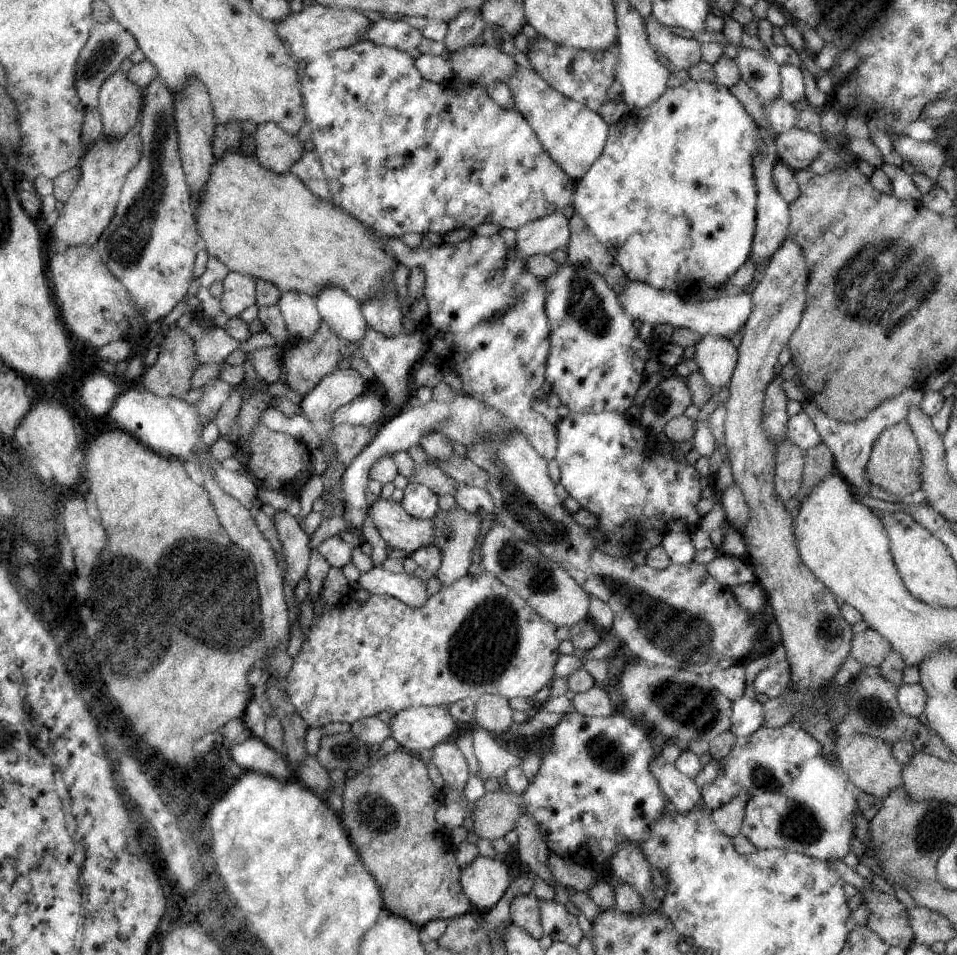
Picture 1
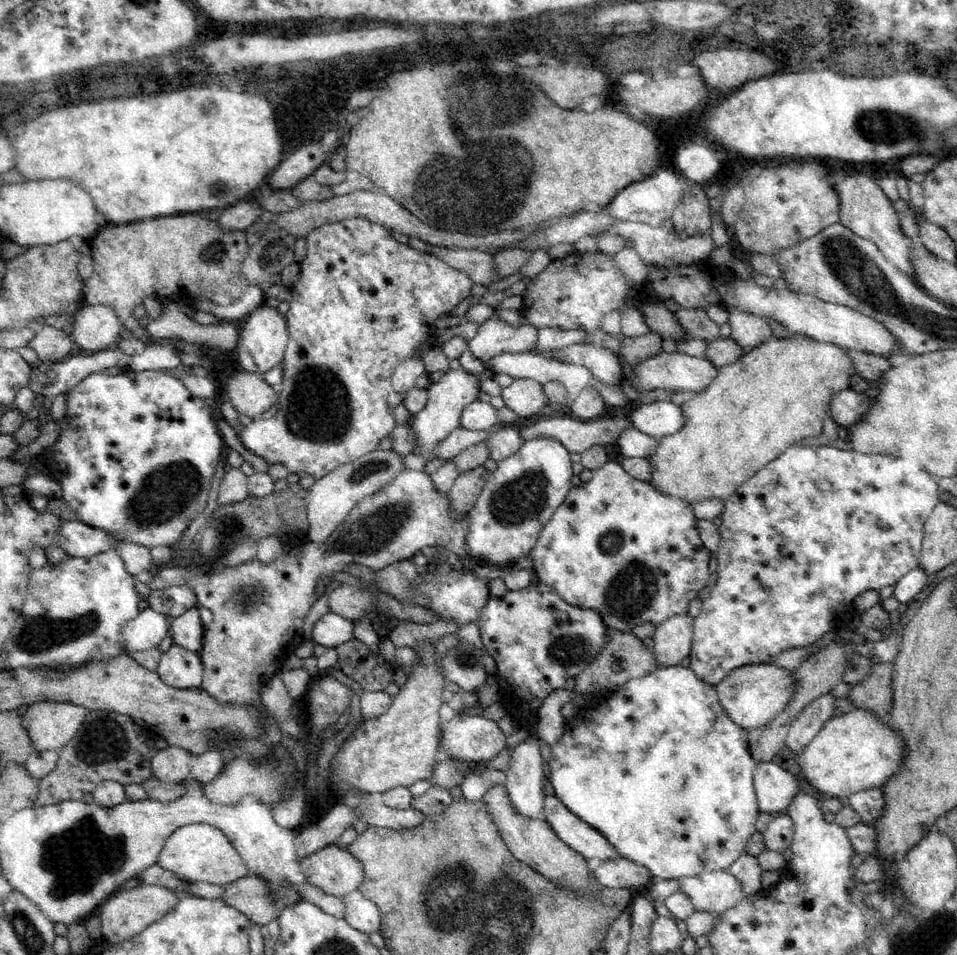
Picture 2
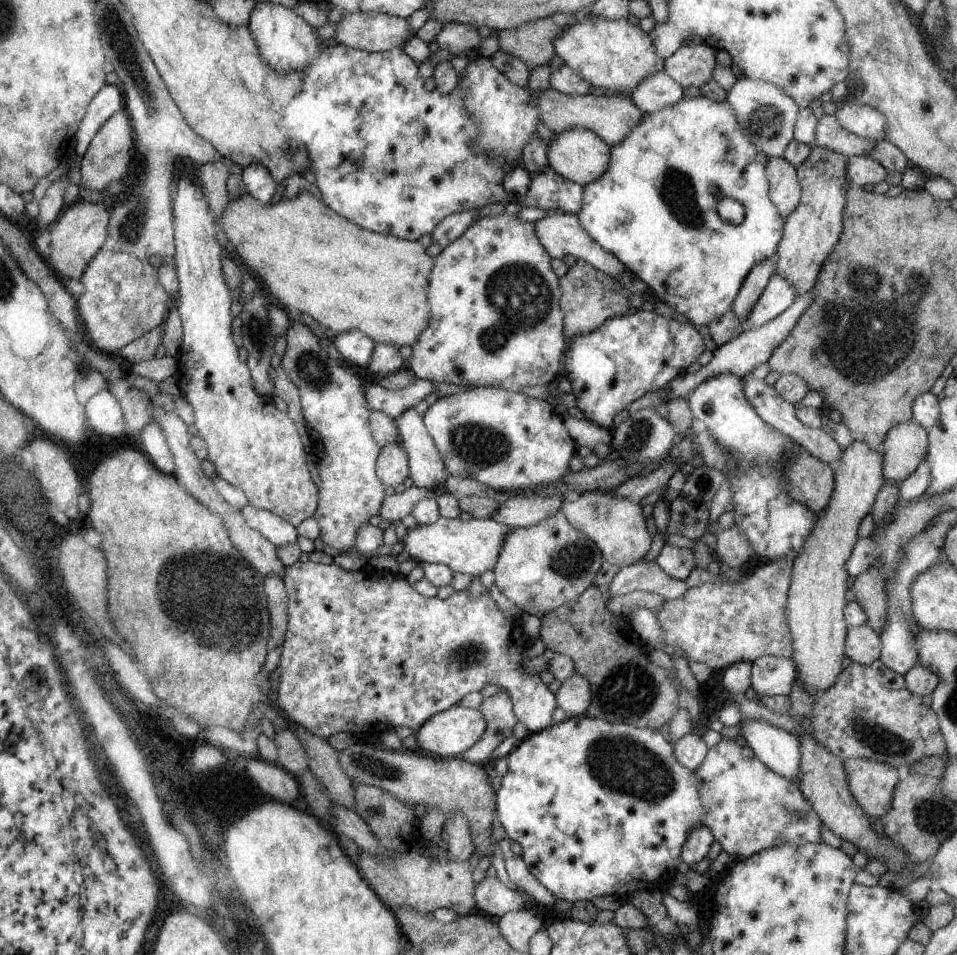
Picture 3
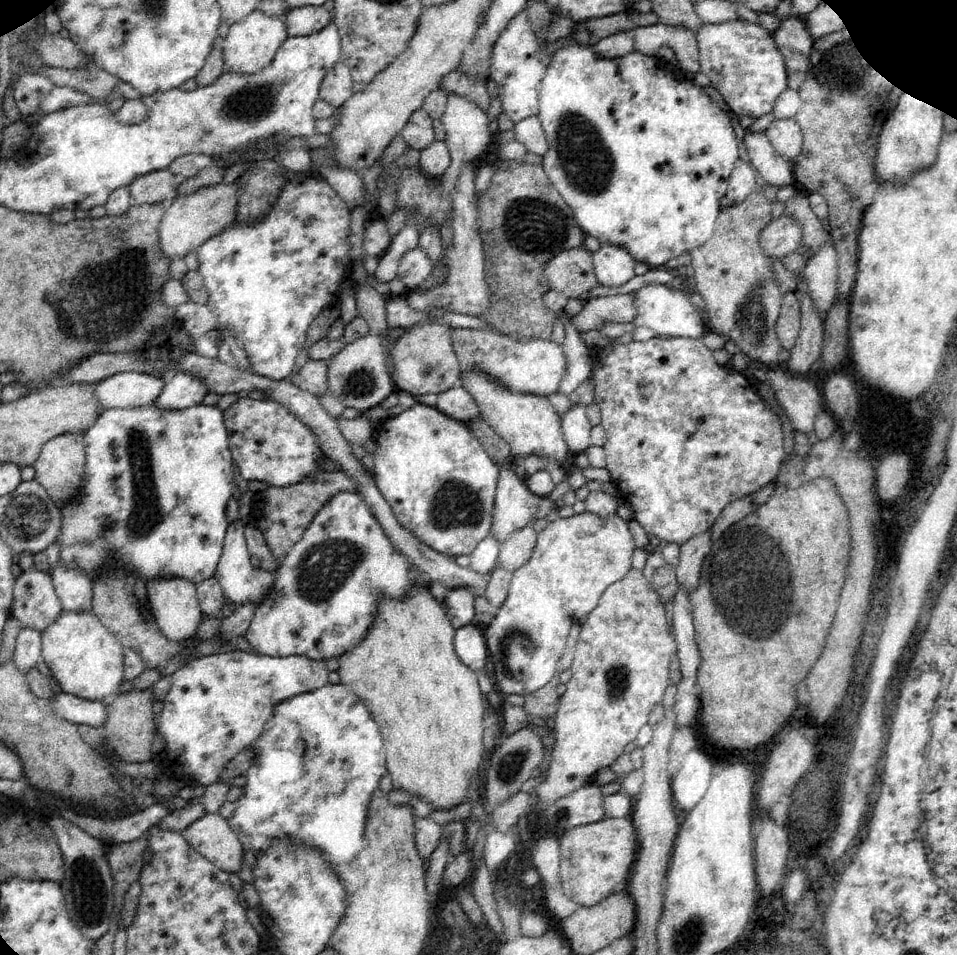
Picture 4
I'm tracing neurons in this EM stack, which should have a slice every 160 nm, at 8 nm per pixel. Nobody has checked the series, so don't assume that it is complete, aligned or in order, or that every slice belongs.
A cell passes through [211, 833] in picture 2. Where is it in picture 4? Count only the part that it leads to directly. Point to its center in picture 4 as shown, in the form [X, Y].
[249, 46]

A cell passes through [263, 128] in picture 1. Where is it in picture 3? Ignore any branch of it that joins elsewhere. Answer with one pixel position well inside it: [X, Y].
[261, 184]

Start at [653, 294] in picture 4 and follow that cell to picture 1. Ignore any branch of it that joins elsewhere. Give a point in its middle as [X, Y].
[417, 729]

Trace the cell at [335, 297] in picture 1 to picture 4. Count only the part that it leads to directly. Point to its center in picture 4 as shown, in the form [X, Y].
[470, 646]

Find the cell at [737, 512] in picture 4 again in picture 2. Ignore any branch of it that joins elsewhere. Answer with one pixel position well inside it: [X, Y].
[477, 265]

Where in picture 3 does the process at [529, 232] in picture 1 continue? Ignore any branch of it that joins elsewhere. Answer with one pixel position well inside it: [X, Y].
[562, 235]

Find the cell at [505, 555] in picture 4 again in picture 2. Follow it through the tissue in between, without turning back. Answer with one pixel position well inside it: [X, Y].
[523, 397]

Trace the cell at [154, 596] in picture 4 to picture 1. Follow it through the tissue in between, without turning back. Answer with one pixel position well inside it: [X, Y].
[574, 135]

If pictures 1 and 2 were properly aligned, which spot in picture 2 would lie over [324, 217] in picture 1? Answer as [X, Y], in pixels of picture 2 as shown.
[779, 439]

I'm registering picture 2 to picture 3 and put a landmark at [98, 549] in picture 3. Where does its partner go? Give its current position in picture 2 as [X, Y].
[564, 100]

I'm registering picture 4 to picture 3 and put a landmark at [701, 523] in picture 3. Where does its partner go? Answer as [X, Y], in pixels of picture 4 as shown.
[358, 285]

